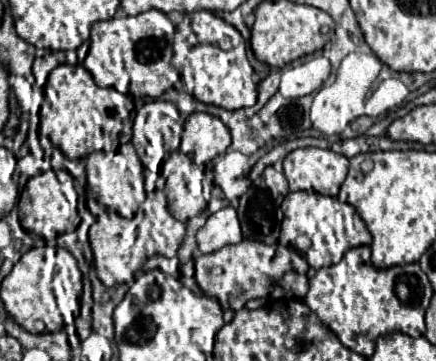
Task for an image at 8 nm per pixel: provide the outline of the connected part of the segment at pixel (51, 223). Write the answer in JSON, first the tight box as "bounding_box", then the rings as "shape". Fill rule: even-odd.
{"bounding_box":[17,169,81,245],"shape":[[[52,169],[35,175],[27,181],[17,203],[21,227],[29,233],[43,237],[49,245],[55,245],[55,239],[61,233],[76,230],[81,221],[77,211],[78,194],[74,187],[74,179],[67,171],[62,170],[61,174],[61,183]]]}

